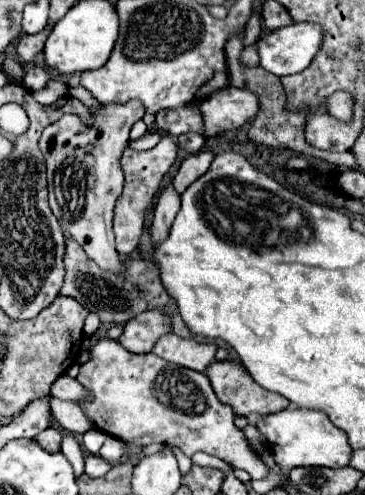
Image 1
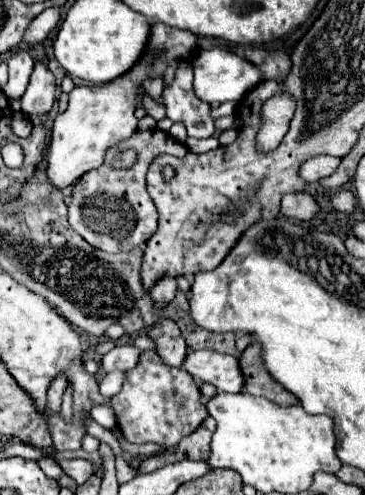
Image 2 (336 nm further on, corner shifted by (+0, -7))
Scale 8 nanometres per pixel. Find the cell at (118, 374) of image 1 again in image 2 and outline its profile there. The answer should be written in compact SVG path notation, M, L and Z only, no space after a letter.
M155 351L141 353L139 363L125 373L125 383L111 403L117 415L117 427L127 441L157 443L163 449L179 445L183 437L191 435L209 417L195 379L185 369L165 365Z

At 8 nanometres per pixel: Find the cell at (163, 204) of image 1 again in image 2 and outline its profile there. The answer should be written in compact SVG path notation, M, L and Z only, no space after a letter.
M165 275L165 277L155 281L155 285L151 289L151 297L155 299L157 307L163 307L165 303L169 303L175 297L175 291L177 291L175 279L171 275Z

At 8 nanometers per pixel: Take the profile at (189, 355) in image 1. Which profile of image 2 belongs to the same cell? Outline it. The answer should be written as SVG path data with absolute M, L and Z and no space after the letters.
M211 349L191 351L183 361L183 369L189 371L197 383L211 383L217 387L217 391L239 393L243 387L239 361L231 355Z

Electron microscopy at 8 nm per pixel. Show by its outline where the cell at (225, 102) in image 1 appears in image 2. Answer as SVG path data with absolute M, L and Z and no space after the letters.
M179 63L175 81L163 89L167 117L187 127L189 137L207 139L215 135L215 119L211 117L211 105L201 101L193 91L191 63Z

